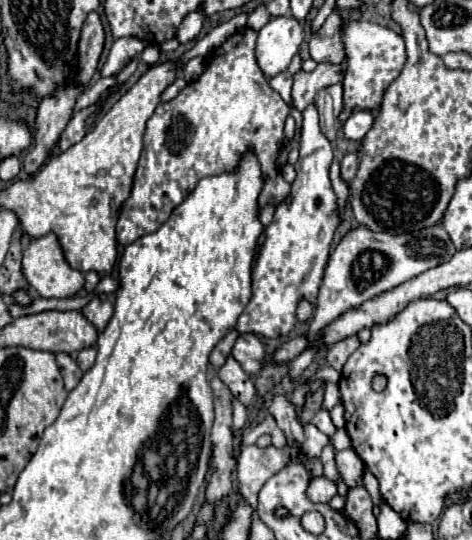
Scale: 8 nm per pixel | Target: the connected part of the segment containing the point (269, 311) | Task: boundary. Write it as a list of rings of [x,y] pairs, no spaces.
[[[311,103],[303,109],[303,125],[299,139],[299,159],[295,163],[297,177],[291,187],[291,195],[283,201],[273,215],[271,225],[265,231],[265,243],[259,253],[253,281],[251,301],[237,321],[239,333],[289,333],[295,325],[295,309],[299,297],[307,297],[315,303],[323,271],[329,259],[331,241],[337,229],[337,203],[329,181],[329,165],[333,161],[331,143],[319,129],[319,113]]]

